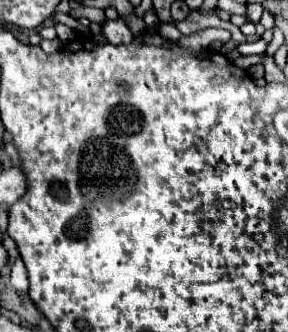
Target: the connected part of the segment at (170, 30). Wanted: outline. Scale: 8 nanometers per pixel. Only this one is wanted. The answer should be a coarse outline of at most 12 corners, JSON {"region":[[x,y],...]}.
{"region":[[173,22],[162,23],[159,34],[171,41],[179,40],[180,31]]}

